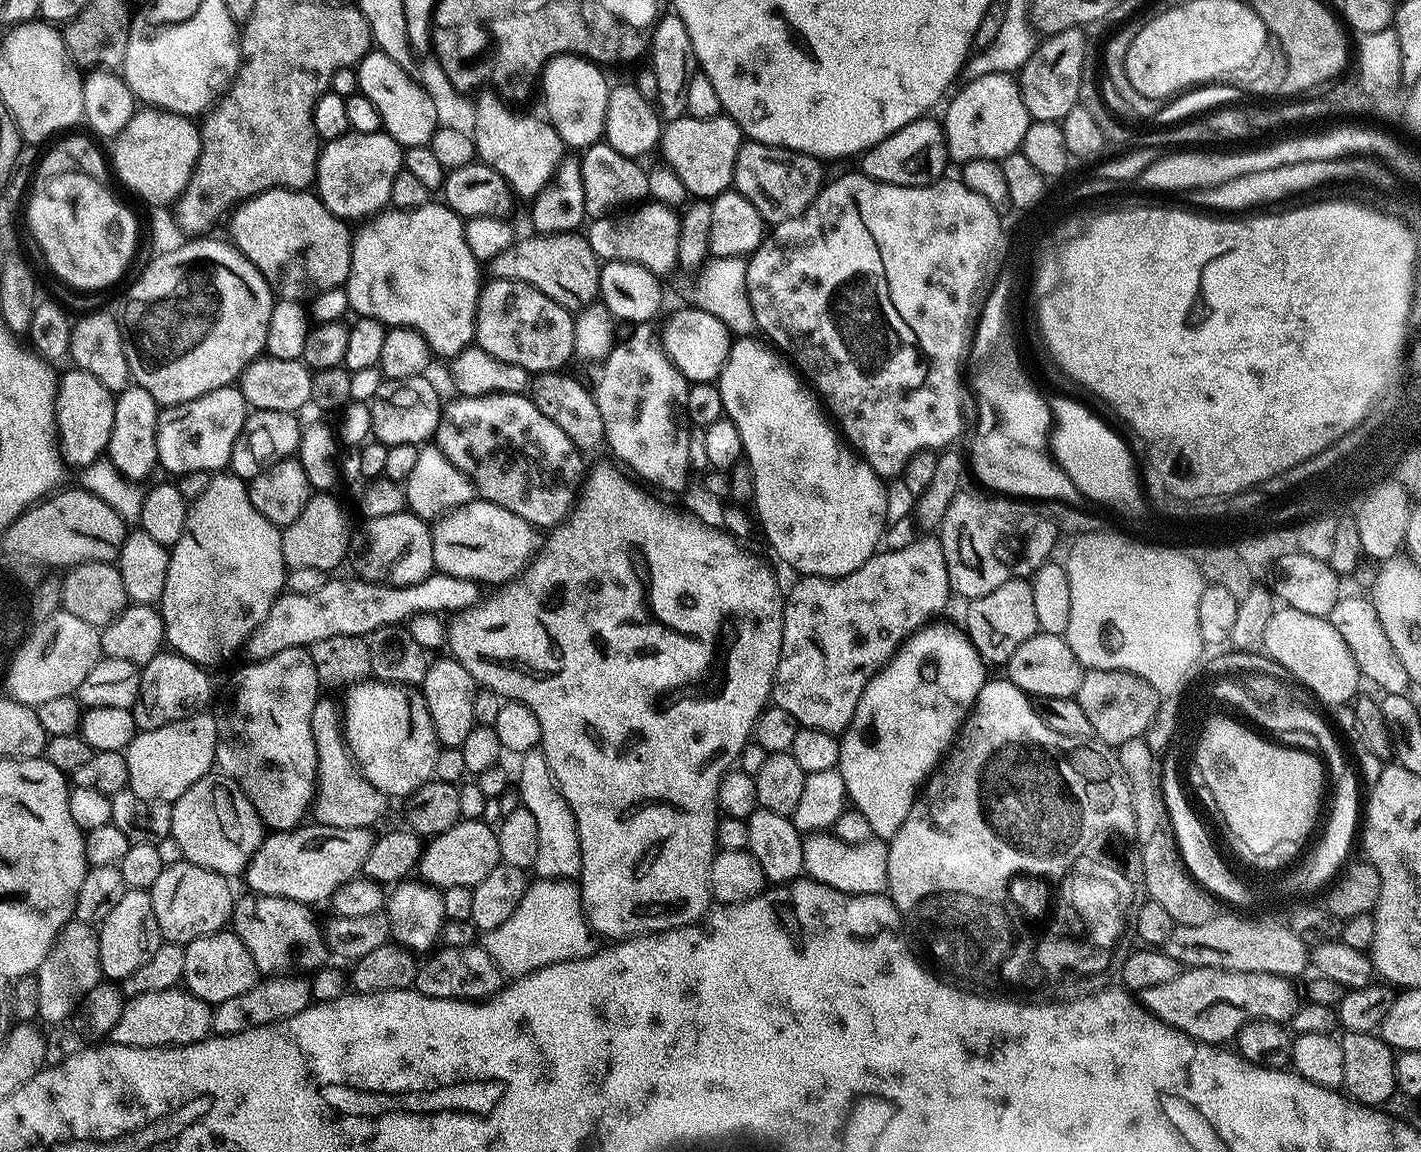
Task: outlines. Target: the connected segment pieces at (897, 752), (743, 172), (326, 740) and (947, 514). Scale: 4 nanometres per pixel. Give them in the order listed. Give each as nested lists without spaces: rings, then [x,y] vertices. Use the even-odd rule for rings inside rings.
[[[929,622],[925,624],[924,627],[913,632],[912,635],[901,644],[895,656],[873,676],[872,681],[866,686],[866,690],[854,710],[854,718],[839,737],[840,763],[838,770],[844,779],[844,785],[848,791],[848,800],[850,801],[851,807],[862,810],[862,814],[866,814],[866,819],[870,821],[870,830],[872,831],[873,837],[885,842],[891,841],[892,836],[898,834],[902,822],[906,822],[906,814],[910,814],[910,810],[921,795],[926,781],[931,777],[933,772],[937,771],[938,765],[945,759],[946,753],[951,749],[959,733],[961,724],[963,724],[964,719],[968,717],[968,713],[971,712],[972,707],[976,704],[978,694],[984,689],[986,683],[986,677],[984,677],[986,662],[980,656],[978,649],[972,645],[972,639],[968,636],[967,631],[960,626],[955,628],[952,624],[936,623],[940,622]]]
[[[757,140],[741,143],[738,158],[734,162],[732,183],[735,191],[741,192],[758,210],[769,225],[775,226],[802,214],[814,202],[826,183],[824,168],[815,156],[795,152],[789,148],[760,144]]]
[[[312,716],[310,730],[314,734],[316,747],[316,787],[310,805],[311,815],[316,815],[313,816],[315,823],[331,828],[375,829],[390,800],[361,774],[347,744],[344,743],[341,719],[316,720]]]
[[[960,490],[944,506],[944,517],[938,529],[942,554],[946,558],[948,587],[953,593],[964,596],[965,601],[977,600],[990,590],[998,590],[1002,582],[1016,578],[1031,577],[1041,566],[1049,563],[1052,547],[1056,544],[1058,527],[1047,511],[1040,512],[1035,503],[1020,498],[1001,498],[996,494],[983,496],[980,492]]]

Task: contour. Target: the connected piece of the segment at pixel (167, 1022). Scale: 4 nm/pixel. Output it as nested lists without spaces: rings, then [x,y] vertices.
[[[183,986],[138,994],[125,999],[122,1015],[118,1017],[118,1022],[114,1026],[110,1040],[113,1044],[134,1046],[135,1048],[181,1048],[184,1044],[193,1044],[199,1040],[207,1040],[209,1036],[213,1035],[213,1011],[213,1005],[207,1004],[206,1001]]]

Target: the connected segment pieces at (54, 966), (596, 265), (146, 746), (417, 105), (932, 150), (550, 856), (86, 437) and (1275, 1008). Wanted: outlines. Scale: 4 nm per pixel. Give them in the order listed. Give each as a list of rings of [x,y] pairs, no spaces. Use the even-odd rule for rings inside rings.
[[[73,919],[64,925],[59,936],[52,944],[52,949],[46,954],[42,966],[34,973],[38,982],[38,1017],[45,1020],[45,1025],[55,1026],[63,1024],[80,1007],[80,1003],[94,990],[94,986],[102,983],[100,971],[100,933],[91,924],[84,924],[82,921]]]
[[[579,231],[531,235],[513,239],[512,244],[498,254],[500,280],[526,282],[573,314],[595,303],[600,295],[602,261],[594,254],[587,235]]]
[[[202,711],[170,726],[149,732],[137,731],[136,737],[124,749],[128,788],[138,798],[175,802],[203,776],[209,775],[216,764],[216,716]]]
[[[379,50],[369,52],[360,61],[358,71],[360,77],[357,78],[355,87],[366,98],[370,98],[370,102],[374,102],[384,123],[383,131],[405,150],[419,150],[423,144],[424,147],[431,145],[432,136],[440,127],[438,110],[434,110],[434,101],[417,82],[415,75],[409,69],[398,66],[394,58]]]
[[[921,118],[902,126],[894,134],[887,136],[882,142],[863,153],[859,171],[865,176],[874,178],[878,182],[897,184],[898,186],[926,186],[934,184],[945,175],[950,165],[948,155],[948,140],[944,136],[941,121]]]
[[[533,750],[523,753],[520,760],[520,803],[538,821],[538,858],[534,872],[540,878],[576,878],[582,866],[580,834],[572,807],[560,792],[543,751]]]
[[[73,367],[59,377],[56,394],[56,431],[60,449],[69,465],[87,466],[105,455],[110,442],[110,430],[114,430],[114,406],[116,396],[94,374],[86,374]]]
[[[1189,968],[1181,971],[1174,982],[1143,989],[1142,1003],[1160,1020],[1182,1030],[1187,1036],[1203,1044],[1223,1045],[1231,1041],[1242,1020],[1236,1017],[1236,1008],[1248,1018],[1287,1021],[1301,1003],[1291,979],[1265,972],[1235,972],[1221,968]]]

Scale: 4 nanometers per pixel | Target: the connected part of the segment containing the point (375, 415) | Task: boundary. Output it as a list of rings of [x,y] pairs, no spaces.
[[[415,376],[414,378],[384,380],[371,399],[372,433],[384,446],[422,444],[429,441],[436,432],[440,421],[442,399],[429,377]]]

